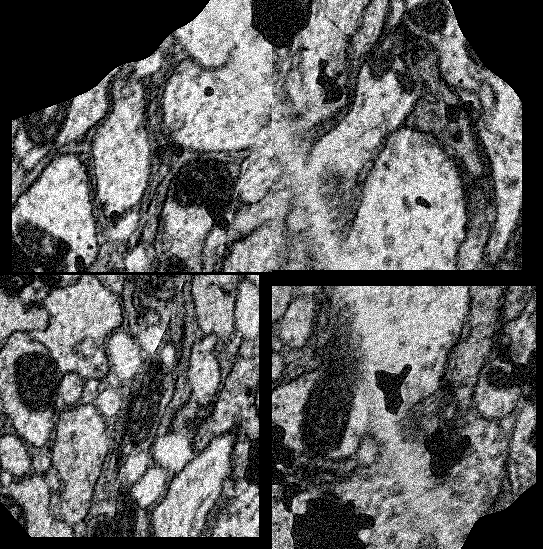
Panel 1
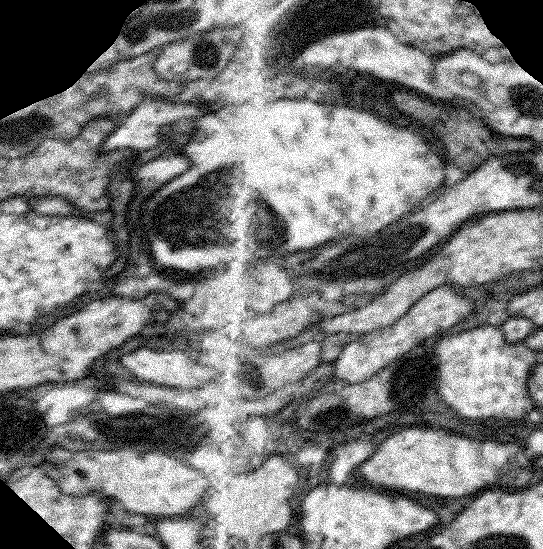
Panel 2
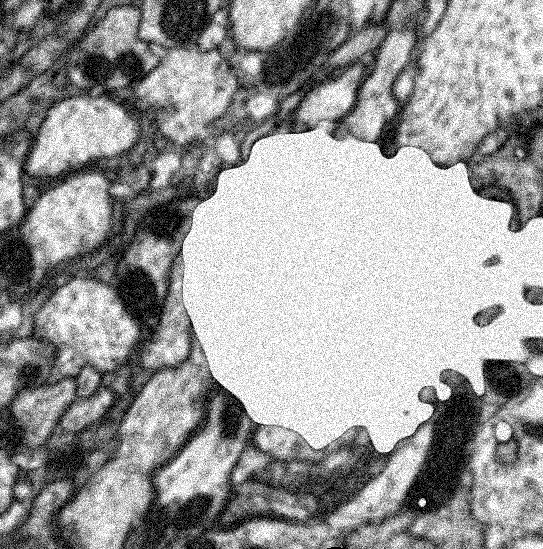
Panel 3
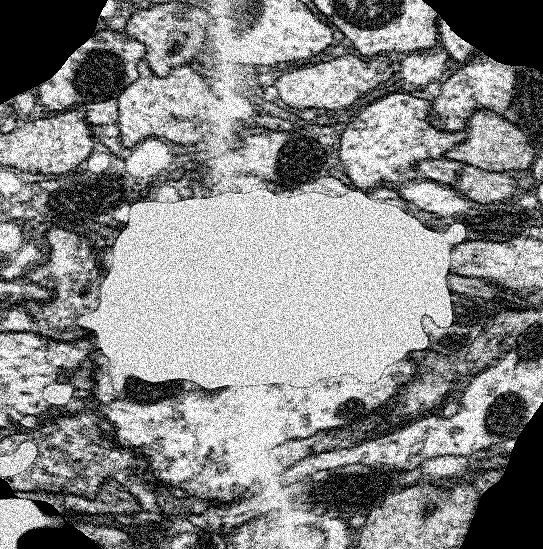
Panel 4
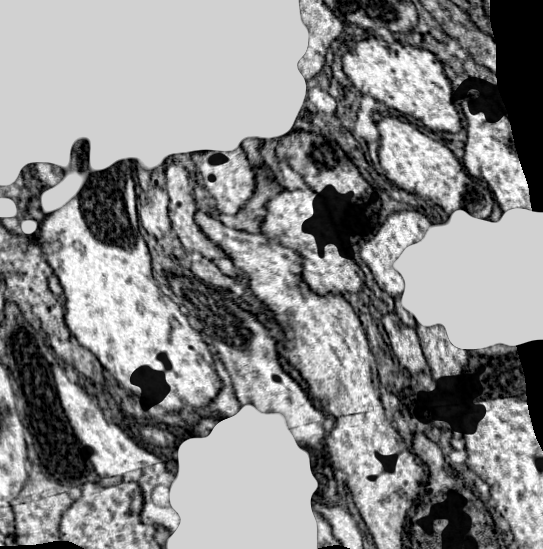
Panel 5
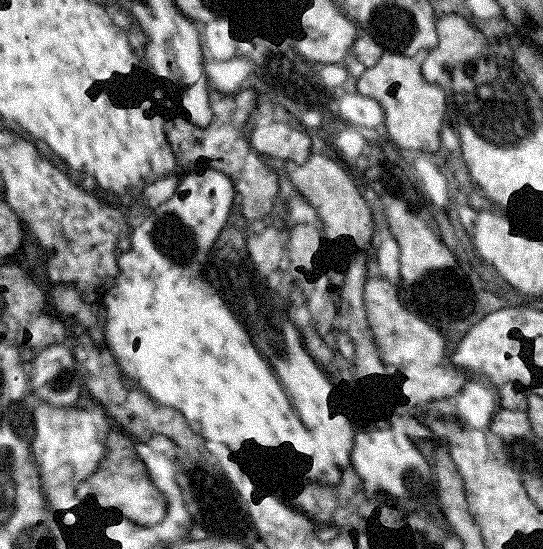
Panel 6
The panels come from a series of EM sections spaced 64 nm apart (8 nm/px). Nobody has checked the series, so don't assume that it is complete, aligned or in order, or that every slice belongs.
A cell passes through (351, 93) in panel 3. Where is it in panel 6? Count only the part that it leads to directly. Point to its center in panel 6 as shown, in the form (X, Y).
(277, 139)

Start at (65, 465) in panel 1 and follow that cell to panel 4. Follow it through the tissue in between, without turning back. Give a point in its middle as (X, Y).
(51, 145)

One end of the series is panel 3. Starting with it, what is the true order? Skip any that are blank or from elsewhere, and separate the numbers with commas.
3, 5, 2, 1, 6, 4

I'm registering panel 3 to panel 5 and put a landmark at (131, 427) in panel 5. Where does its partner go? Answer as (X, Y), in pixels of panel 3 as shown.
(356, 477)

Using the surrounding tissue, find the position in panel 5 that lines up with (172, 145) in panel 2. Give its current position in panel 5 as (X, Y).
(34, 191)

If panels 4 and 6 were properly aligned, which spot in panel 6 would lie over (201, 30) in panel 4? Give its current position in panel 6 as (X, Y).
(480, 78)

